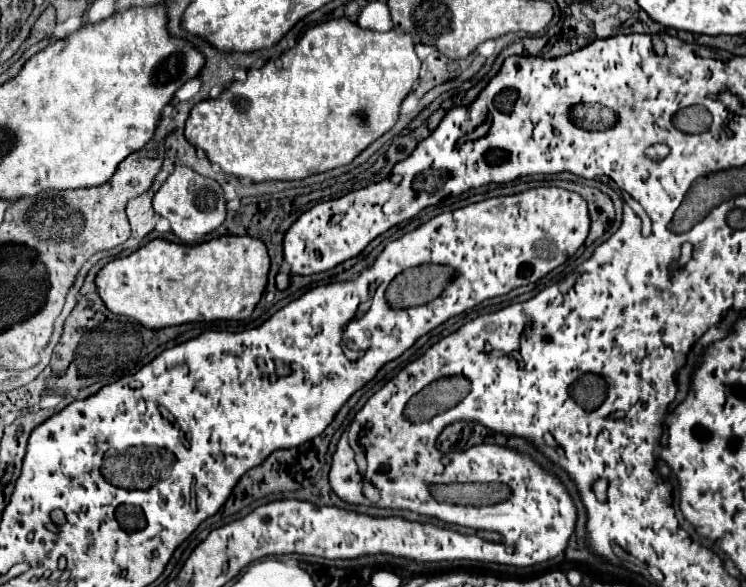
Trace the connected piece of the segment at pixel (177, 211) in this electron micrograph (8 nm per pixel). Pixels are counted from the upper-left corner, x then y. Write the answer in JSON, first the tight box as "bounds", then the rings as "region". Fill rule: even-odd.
{"bounds":[152,167,226,243],"region":[[[186,167],[174,169],[174,173],[156,191],[152,205],[160,217],[170,221],[174,235],[184,243],[200,241],[204,235],[220,227],[226,219],[226,199],[224,199],[224,191],[218,185],[218,181],[210,177],[202,177]]]}

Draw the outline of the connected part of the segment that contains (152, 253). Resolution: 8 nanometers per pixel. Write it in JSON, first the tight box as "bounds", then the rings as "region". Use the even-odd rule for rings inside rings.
{"bounds":[96,235,270,329],"region":[[[226,235],[204,241],[200,245],[182,245],[164,239],[154,239],[142,245],[132,255],[106,263],[96,275],[96,289],[108,311],[132,317],[146,329],[162,329],[182,323],[216,321],[216,319],[238,321],[250,317],[256,303],[260,301],[266,289],[268,269],[270,269],[270,257],[266,245],[254,237]]]}

